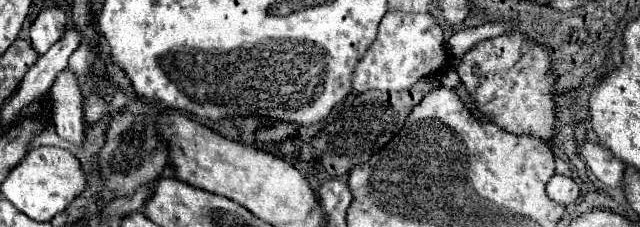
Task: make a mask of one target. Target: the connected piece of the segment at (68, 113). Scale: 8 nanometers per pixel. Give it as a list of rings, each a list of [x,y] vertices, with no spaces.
[[[62,71],[52,89],[52,107],[54,107],[54,125],[60,139],[70,141],[72,145],[84,145],[86,131],[82,121],[82,95],[76,83],[76,77],[68,71]]]

